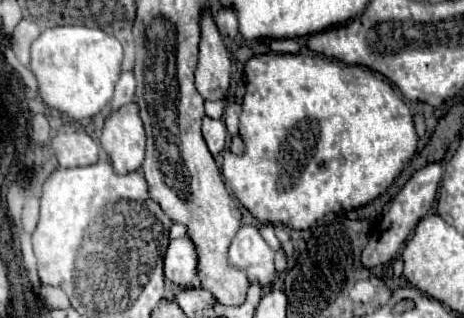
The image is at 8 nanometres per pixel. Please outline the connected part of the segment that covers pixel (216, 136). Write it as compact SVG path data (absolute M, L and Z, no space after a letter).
M203 116L203 136L205 136L205 142L209 146L209 152L213 156L217 156L219 152L223 152L227 148L227 128L225 128L225 122L219 118L219 120L213 120L209 116Z

